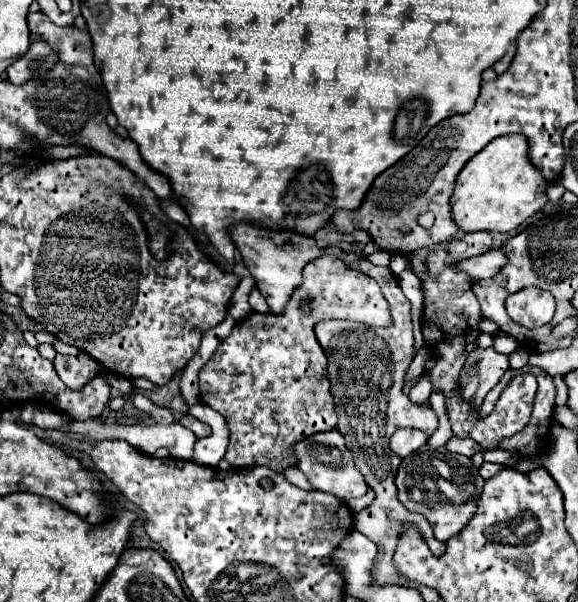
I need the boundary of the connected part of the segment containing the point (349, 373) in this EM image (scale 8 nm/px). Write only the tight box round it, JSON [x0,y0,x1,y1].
[315,251,445,585]

